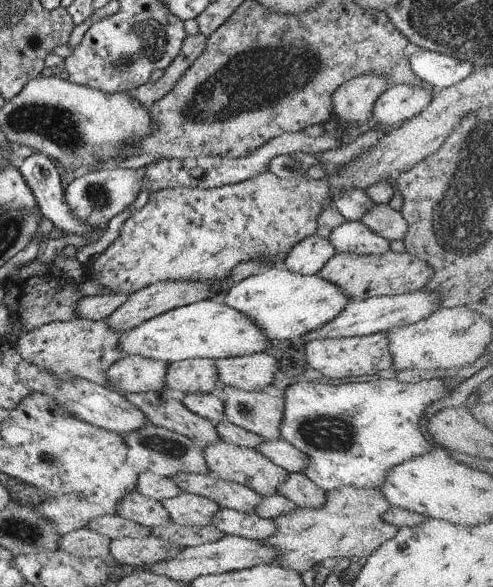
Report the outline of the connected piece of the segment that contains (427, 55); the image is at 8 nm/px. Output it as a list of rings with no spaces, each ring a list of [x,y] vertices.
[[[415,47],[408,53],[408,61],[414,74],[437,91],[461,82],[476,70],[471,61]]]

